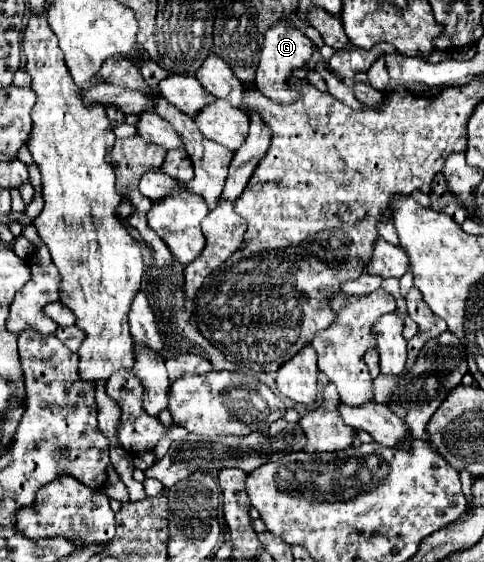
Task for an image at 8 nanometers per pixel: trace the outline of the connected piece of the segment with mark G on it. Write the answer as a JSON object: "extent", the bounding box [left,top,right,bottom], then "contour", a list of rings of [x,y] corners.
{"extent":[255,20,313,104],"contour":[[[281,20],[277,24],[273,24],[267,34],[265,34],[265,42],[263,42],[263,50],[261,50],[261,62],[257,68],[257,76],[255,76],[255,86],[257,90],[267,96],[273,102],[279,104],[291,104],[297,102],[299,92],[293,90],[289,86],[289,80],[293,78],[293,70],[295,68],[303,68],[309,58],[313,54],[313,44],[311,40],[297,28],[295,22],[291,20]]]}

